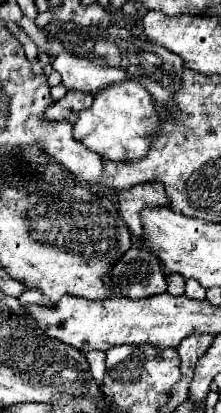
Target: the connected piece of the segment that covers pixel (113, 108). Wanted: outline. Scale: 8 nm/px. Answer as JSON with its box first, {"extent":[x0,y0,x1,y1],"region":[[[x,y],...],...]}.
{"extent":[74,82,160,162],"region":[[[116,82],[94,96],[88,110],[80,112],[74,124],[74,138],[82,142],[88,150],[106,156],[114,162],[138,160],[148,152],[152,134],[160,126],[160,116],[156,112],[152,96],[138,82]]]}

